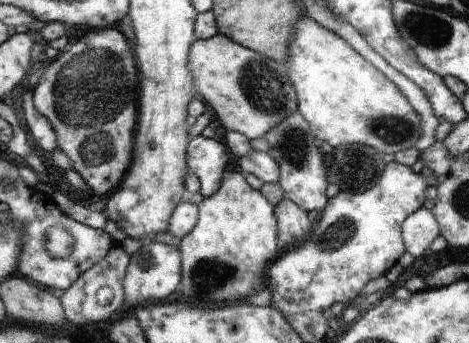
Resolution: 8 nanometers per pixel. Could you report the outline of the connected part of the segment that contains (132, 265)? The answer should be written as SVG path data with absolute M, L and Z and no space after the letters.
M144 239L141 247L131 254L123 282L125 302L133 308L160 303L170 296L181 279L181 252L173 245Z

